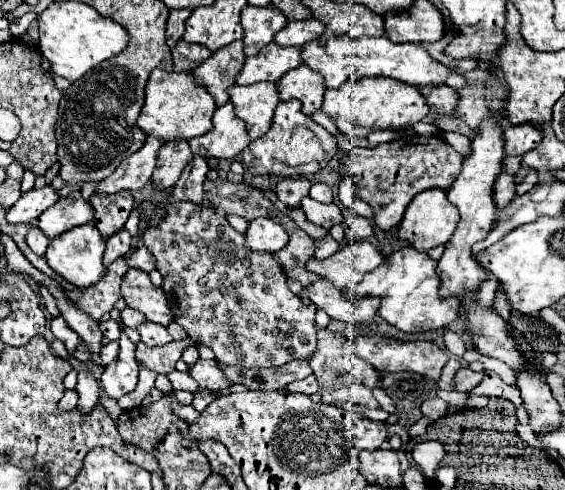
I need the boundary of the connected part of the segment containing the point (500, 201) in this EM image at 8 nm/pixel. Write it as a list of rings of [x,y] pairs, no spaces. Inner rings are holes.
[[[502,168],[502,172],[498,174],[496,182],[494,182],[494,204],[496,204],[496,210],[502,212],[504,208],[508,208],[508,204],[512,202],[512,198],[516,196],[514,192],[514,174],[510,174],[506,168]]]

